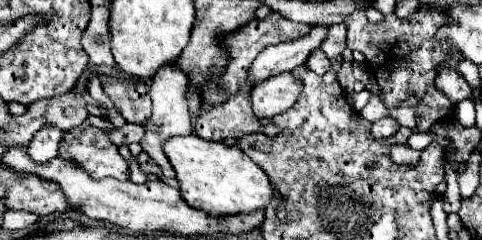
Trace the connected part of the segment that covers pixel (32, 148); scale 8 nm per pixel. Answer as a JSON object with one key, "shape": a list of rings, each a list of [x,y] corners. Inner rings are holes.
{"shape":[[[44,125],[44,127],[34,135],[34,139],[32,139],[30,145],[28,145],[30,157],[34,157],[34,161],[38,161],[38,163],[50,161],[52,157],[58,155],[58,145],[60,145],[62,137],[64,137],[62,129],[54,127],[54,125]]]}

